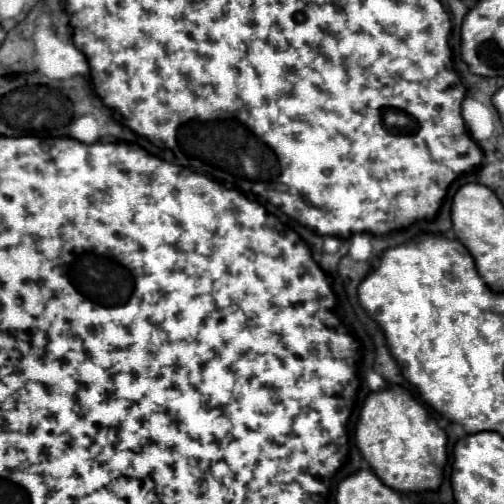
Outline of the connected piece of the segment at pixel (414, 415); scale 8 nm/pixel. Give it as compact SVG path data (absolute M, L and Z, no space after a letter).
M399 384L369 392L355 426L355 442L371 470L393 490L421 492L437 490L441 484L447 462L447 434L437 426L427 408Z

